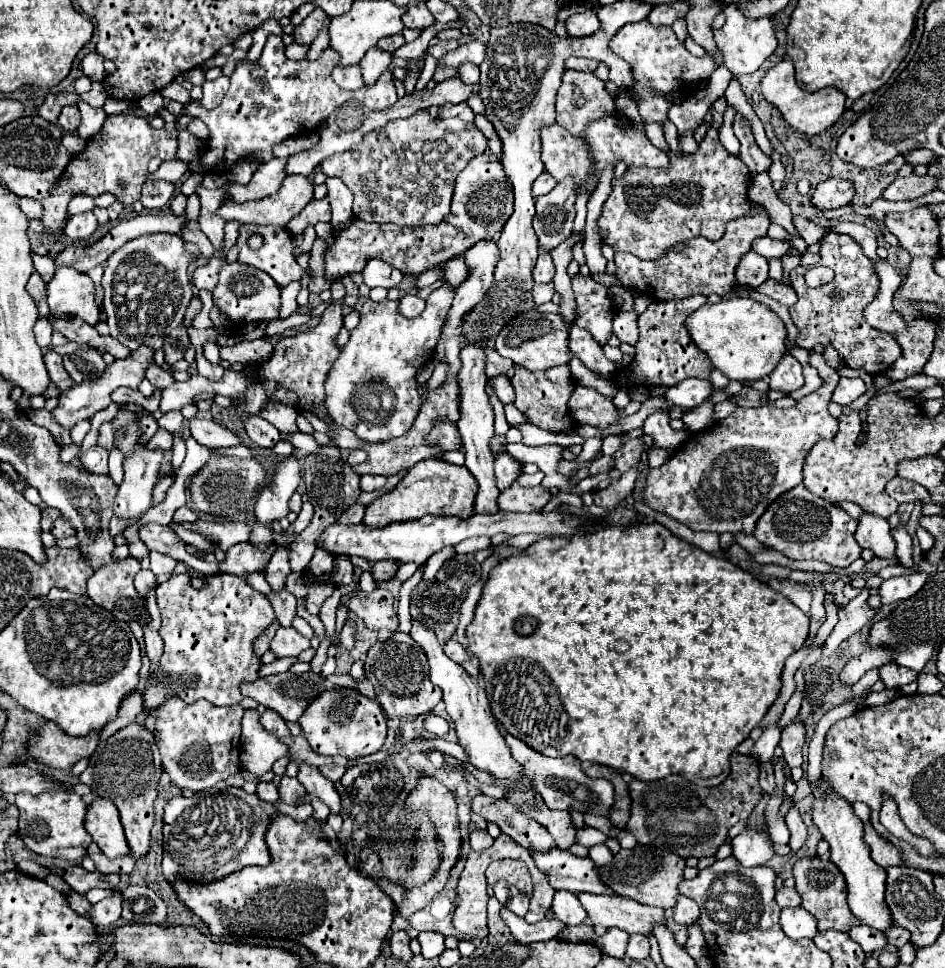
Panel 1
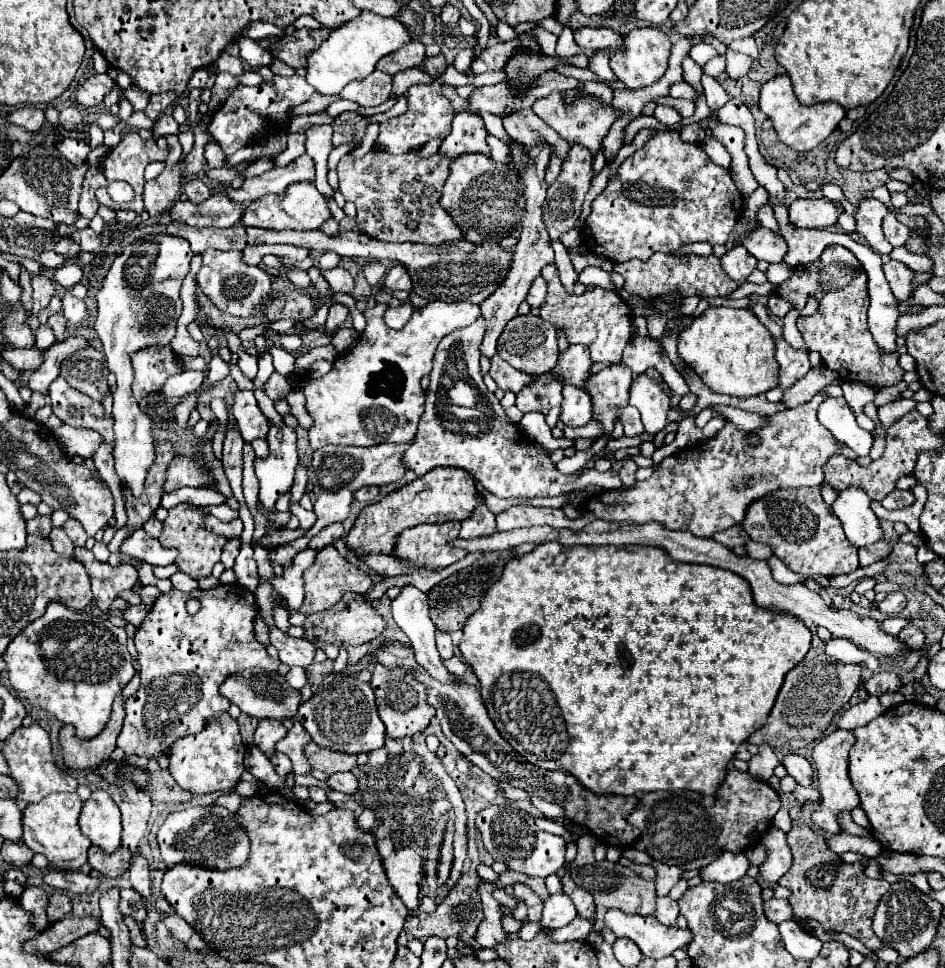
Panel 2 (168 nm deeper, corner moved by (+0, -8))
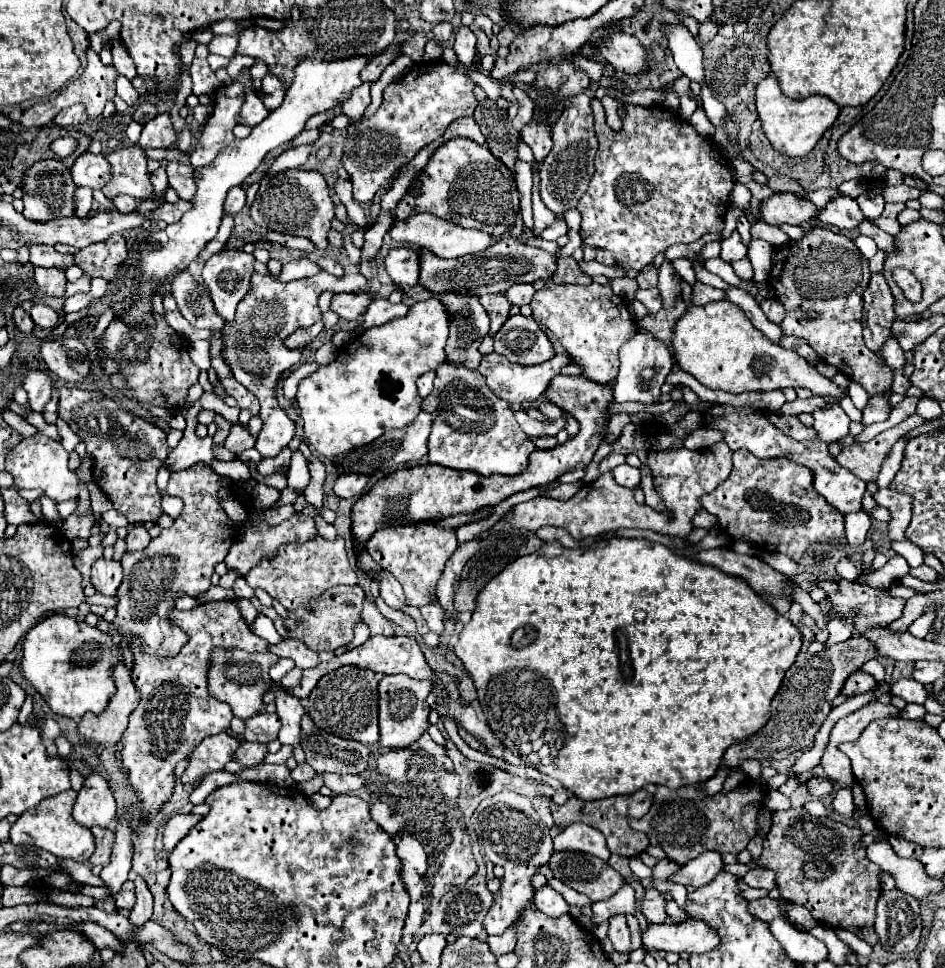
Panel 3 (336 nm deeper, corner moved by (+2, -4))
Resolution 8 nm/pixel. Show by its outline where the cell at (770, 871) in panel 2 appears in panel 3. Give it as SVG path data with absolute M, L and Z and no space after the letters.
M751 868L751 872L747 872L743 880L753 888L765 888L765 890L775 888L775 872L769 868Z

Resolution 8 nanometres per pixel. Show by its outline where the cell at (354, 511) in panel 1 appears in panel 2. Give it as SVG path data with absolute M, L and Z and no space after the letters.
M331 524L331 526L325 526L319 534L315 534L315 538L311 538L311 542L309 542L307 548L321 550L321 548L329 546L333 540L341 538L341 536L343 536L343 524Z

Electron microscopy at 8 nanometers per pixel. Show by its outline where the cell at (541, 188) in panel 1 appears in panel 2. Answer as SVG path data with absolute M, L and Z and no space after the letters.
M551 156L549 164L547 164L547 170L545 170L547 184L553 184L555 182L555 178L559 176L559 170L561 170L561 160L557 156Z

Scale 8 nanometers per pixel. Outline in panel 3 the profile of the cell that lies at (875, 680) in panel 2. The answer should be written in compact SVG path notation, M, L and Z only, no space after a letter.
M857 670L857 674L851 674L849 682L845 682L843 694L847 694L847 696L865 694L865 692L871 692L875 686L877 686L877 680L871 674L867 674L863 670Z

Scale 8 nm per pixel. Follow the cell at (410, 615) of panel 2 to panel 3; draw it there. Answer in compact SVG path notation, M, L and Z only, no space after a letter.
M381 570L379 574L375 574L375 578L381 582L381 598L387 602L387 606L393 610L405 610L405 592L401 590L401 584L393 578L393 574Z

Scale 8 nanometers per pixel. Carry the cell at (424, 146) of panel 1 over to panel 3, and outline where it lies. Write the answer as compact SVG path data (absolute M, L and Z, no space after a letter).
M413 212L409 218L405 220L395 220L387 232L393 240L403 242L403 244L415 244L419 248L427 248L433 254L441 256L441 258L457 258L457 256L465 256L465 254L477 254L481 250L485 250L487 246L493 244L491 236L487 236L481 230L467 230L461 226L455 226L449 220L443 220L435 214L427 214L427 212Z

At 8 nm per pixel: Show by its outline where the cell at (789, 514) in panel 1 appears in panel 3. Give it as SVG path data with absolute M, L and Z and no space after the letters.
M737 450L733 454L733 472L731 476L713 492L703 498L703 508L715 516L719 516L721 528L733 538L733 540L749 540L755 546L769 550L769 552L781 552L789 556L791 560L799 562L803 556L813 552L815 544L847 544L845 538L845 520L843 516L833 510L821 498L821 494L813 488L813 472L797 462L791 462L787 458L755 458L747 450Z

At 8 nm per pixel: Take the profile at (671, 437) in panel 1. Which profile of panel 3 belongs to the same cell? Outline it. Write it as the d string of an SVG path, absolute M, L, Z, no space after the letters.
M637 332L635 336L631 336L629 342L625 342L621 346L619 358L621 358L621 368L619 368L619 376L613 384L615 400L617 402L639 402L645 406L659 404L661 386L673 368L673 358L671 358L669 350L661 342L657 342L653 336Z

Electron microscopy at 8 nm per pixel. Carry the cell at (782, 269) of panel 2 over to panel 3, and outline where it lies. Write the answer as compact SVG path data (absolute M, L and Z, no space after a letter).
M743 258L741 262L735 262L735 264L731 264L731 266L733 266L733 270L735 270L743 280L751 280L751 278L753 278L753 266L751 266L749 258Z

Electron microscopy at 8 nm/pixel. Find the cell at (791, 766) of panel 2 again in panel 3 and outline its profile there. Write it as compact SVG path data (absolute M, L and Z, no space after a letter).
M811 776L805 784L807 784L807 788L809 788L809 792L811 792L813 796L825 796L825 794L829 794L831 788L833 788L833 784L831 784L827 778L819 778L819 776Z

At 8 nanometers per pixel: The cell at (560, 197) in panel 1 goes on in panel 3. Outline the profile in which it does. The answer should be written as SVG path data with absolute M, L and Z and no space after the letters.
M593 82L585 92L577 94L573 98L567 98L565 112L551 128L553 148L547 156L547 162L541 164L541 200L559 218L567 210L577 206L577 202L585 194L585 190L593 178L593 172L595 172L593 160L591 160L591 134L595 136L591 102L595 98L597 88L599 88L599 84Z

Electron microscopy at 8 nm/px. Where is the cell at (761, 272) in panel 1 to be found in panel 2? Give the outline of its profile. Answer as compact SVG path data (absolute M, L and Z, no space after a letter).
M741 244L735 248L729 248L725 252L725 256L721 258L723 270L729 274L729 278L733 278L739 284L743 284L745 278L755 270L755 264L757 264L757 260L751 258L751 254L747 254L745 246L741 246Z

